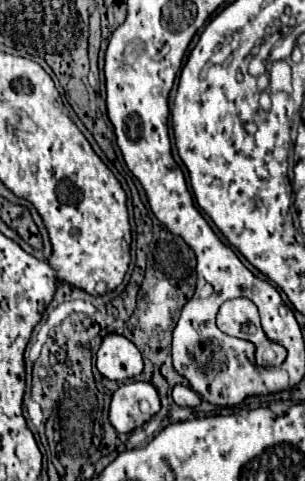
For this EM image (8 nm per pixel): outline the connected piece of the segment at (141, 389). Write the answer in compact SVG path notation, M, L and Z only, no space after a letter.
M129 382L115 390L109 420L117 432L133 432L151 420L161 408L157 390L147 382Z

